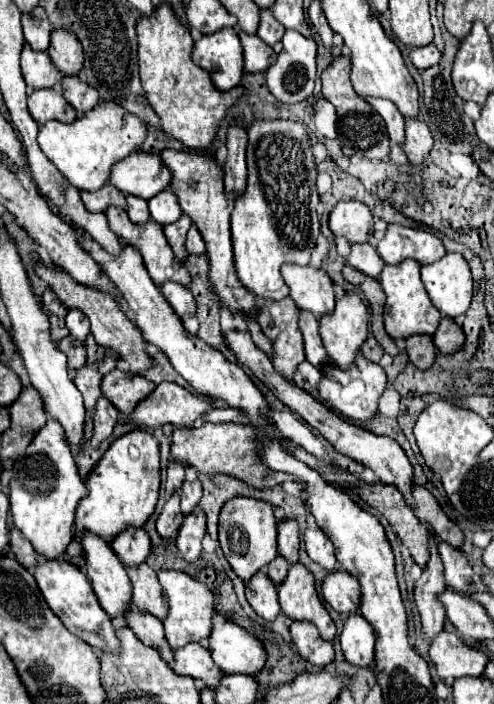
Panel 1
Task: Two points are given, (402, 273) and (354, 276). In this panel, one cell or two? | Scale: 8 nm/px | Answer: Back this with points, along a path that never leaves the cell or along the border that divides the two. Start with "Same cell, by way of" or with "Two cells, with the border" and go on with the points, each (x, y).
Two cells, with the border (379, 279), (386, 294), (384, 327), (387, 334), (395, 341)

